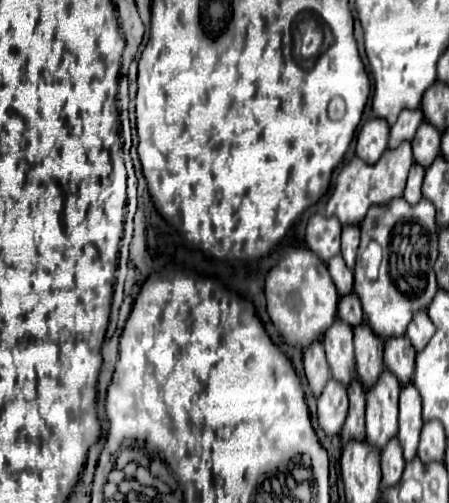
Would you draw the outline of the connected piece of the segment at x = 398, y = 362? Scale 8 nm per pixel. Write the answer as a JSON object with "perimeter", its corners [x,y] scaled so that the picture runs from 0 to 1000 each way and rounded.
{"perimeter":[[[873,668],[873,676],[860,676],[855,724],[873,744],[882,744],[891,763],[904,763],[918,755],[922,712],[927,712],[927,696],[918,692],[904,668]]]}

